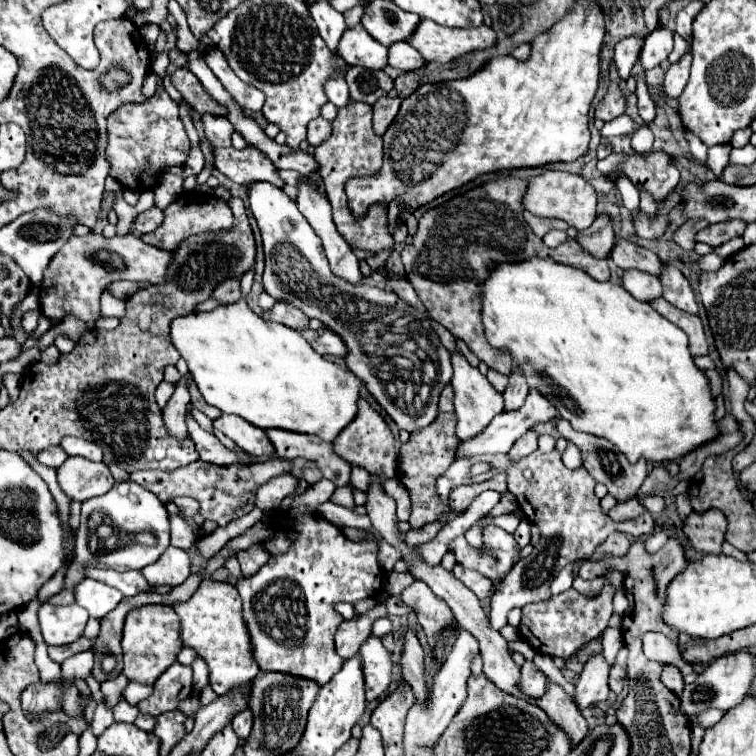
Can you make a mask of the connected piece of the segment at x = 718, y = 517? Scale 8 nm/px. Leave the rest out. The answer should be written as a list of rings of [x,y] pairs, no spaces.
[[[711,509],[703,515],[691,513],[687,517],[687,521],[683,523],[683,533],[691,541],[693,549],[707,553],[707,555],[721,553],[725,529],[727,529],[725,515],[717,509]]]

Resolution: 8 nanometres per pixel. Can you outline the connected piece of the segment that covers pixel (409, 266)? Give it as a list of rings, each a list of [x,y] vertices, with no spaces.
[[[527,169],[515,171],[509,177],[489,181],[477,189],[467,191],[449,199],[445,205],[439,205],[427,211],[419,219],[419,231],[413,237],[411,247],[405,245],[401,259],[405,273],[421,303],[425,305],[429,317],[441,323],[453,333],[455,339],[467,343],[467,347],[477,355],[481,363],[489,369],[509,375],[513,369],[511,355],[503,349],[495,349],[485,339],[481,323],[481,281],[485,281],[495,263],[517,263],[531,257],[553,259],[561,265],[569,265],[589,273],[595,281],[609,279],[607,261],[597,261],[589,257],[575,239],[563,243],[563,247],[549,249],[543,241],[529,229],[523,219],[523,191],[531,173]]]

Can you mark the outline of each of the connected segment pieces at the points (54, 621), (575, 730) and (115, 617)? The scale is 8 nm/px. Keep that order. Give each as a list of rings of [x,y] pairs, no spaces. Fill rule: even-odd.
[[[45,603],[39,609],[39,625],[47,645],[69,645],[83,635],[89,613],[77,603],[59,607]]]
[[[549,681],[547,693],[537,699],[537,705],[547,713],[547,717],[567,735],[571,747],[577,747],[587,735],[587,721],[583,719],[573,699],[555,683]]]
[[[157,591],[139,593],[131,599],[123,599],[121,605],[117,609],[113,609],[113,613],[107,613],[101,619],[101,631],[99,631],[97,639],[93,641],[93,651],[97,651],[95,665],[93,665],[93,675],[99,683],[117,677],[123,671],[121,631],[123,631],[125,615],[131,609],[137,609],[137,607],[143,607],[143,605],[149,605],[149,603],[157,603],[157,599],[159,599]]]

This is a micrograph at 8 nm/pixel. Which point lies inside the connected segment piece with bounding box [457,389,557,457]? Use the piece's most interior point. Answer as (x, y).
(507, 427)

